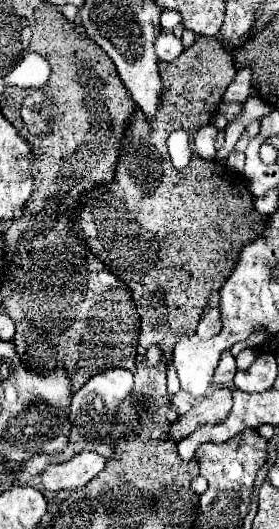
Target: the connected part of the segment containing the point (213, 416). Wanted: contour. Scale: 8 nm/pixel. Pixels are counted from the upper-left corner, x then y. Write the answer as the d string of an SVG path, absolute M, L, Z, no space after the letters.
M215 389L211 391L195 409L185 413L175 425L171 425L171 439L181 441L185 435L195 431L201 425L217 425L225 421L231 411L231 389Z

